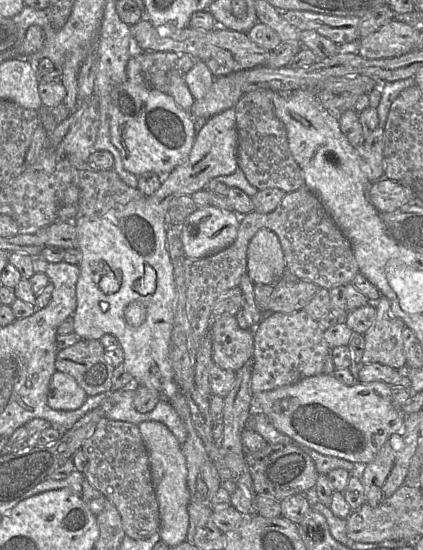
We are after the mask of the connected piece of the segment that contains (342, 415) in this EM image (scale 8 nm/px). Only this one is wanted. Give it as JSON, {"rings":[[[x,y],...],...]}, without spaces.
{"rings":[[[325,373],[304,378],[292,385],[253,394],[252,400],[254,410],[261,410],[278,431],[291,437],[301,447],[363,464],[371,462],[385,442],[394,434],[399,434],[406,417],[401,407],[393,402],[388,384],[374,381],[349,386],[332,374]]]}

